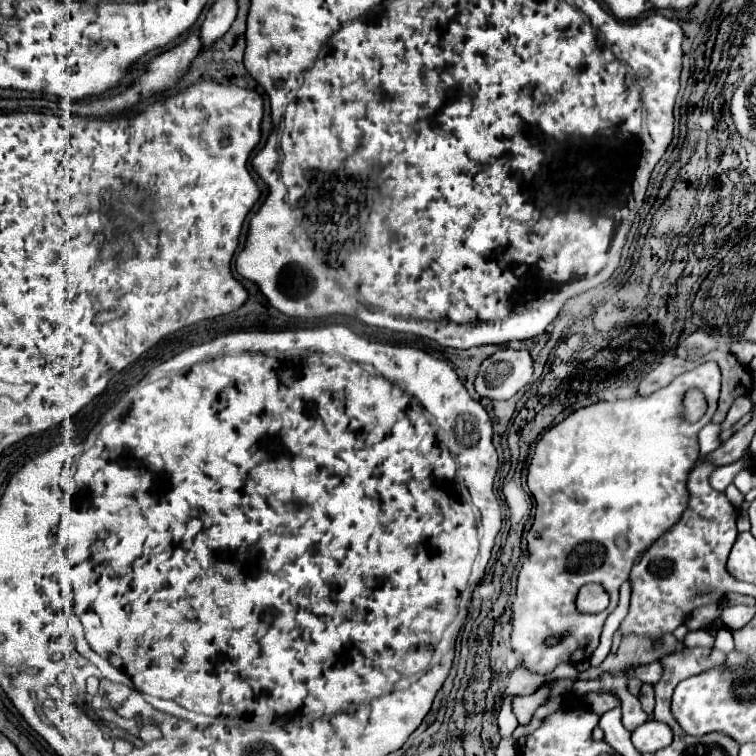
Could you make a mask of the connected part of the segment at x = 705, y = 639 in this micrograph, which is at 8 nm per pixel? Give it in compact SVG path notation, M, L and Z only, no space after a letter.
M701 629L689 631L684 638L683 644L687 647L713 647L714 641L715 638L713 636L711 636L707 631Z

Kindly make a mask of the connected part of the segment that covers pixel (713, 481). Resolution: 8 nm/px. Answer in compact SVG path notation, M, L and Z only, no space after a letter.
M741 460L741 462L735 462L735 464L729 464L729 466L721 466L721 468L717 468L717 470L709 476L709 484L711 484L715 490L723 492L723 490L733 482L733 476L735 476L739 470L743 470L743 460Z

